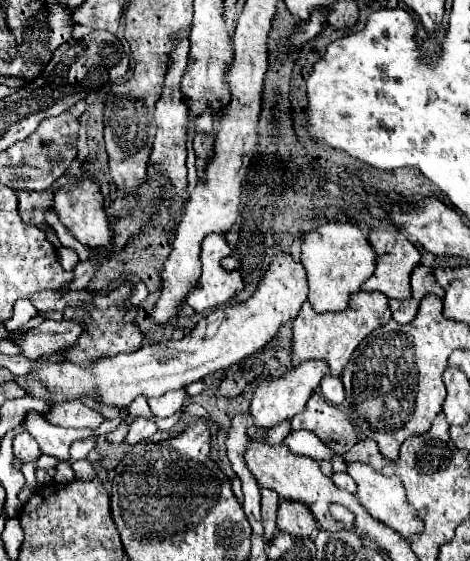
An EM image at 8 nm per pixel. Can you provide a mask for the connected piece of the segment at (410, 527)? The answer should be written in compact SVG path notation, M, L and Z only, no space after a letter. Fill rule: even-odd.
M352 463L352 465L348 465L348 473L352 475L352 479L358 485L358 497L360 497L362 507L366 507L366 511L374 519L378 519L380 523L384 523L390 529L398 531L400 537L404 537L406 541L410 541L410 537L422 533L422 519L414 513L414 509L410 509L408 501L406 501L406 493L402 489L402 479L400 477L380 475L374 467L364 465L364 463Z

